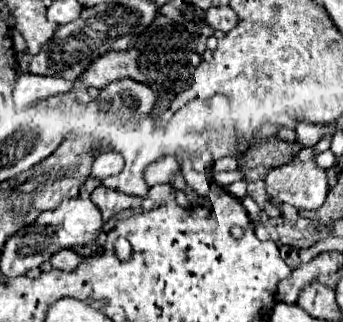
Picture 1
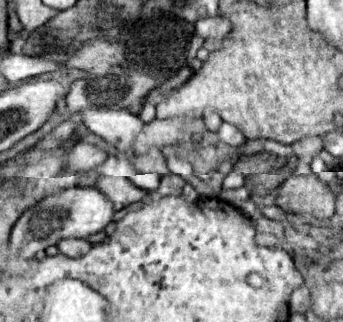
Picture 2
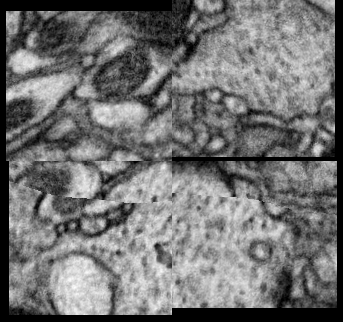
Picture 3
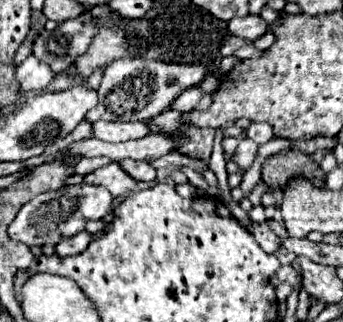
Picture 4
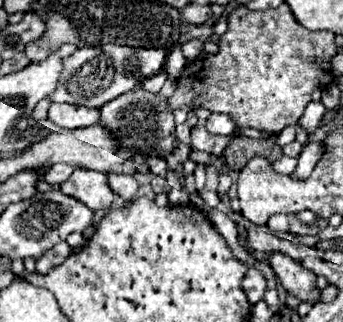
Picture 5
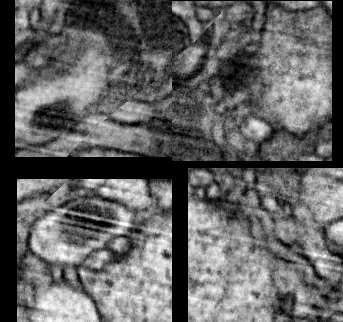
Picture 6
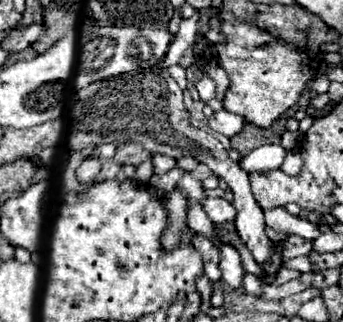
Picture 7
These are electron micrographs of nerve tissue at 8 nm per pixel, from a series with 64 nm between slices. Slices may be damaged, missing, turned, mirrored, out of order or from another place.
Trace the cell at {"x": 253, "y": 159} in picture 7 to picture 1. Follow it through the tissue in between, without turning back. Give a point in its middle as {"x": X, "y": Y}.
{"x": 339, "y": 145}

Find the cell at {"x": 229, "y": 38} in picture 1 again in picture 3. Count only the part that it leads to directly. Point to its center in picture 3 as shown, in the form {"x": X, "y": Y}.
{"x": 277, "y": 55}

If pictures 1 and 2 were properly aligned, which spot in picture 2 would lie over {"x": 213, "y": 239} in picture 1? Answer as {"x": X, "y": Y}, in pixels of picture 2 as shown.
{"x": 221, "y": 229}

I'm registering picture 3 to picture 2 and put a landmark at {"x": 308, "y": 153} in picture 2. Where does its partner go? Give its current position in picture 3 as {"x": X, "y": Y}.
{"x": 308, "y": 132}

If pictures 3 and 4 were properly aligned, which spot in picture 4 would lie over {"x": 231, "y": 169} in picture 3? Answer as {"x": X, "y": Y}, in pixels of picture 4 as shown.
{"x": 248, "y": 216}

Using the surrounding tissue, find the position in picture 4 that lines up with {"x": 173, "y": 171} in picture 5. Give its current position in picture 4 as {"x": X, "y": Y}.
{"x": 217, "y": 182}

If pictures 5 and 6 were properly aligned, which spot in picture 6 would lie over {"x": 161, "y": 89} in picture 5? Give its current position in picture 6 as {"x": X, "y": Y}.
{"x": 195, "y": 90}

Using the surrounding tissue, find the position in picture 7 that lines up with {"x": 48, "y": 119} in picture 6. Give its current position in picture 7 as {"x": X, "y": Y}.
{"x": 34, "y": 103}

